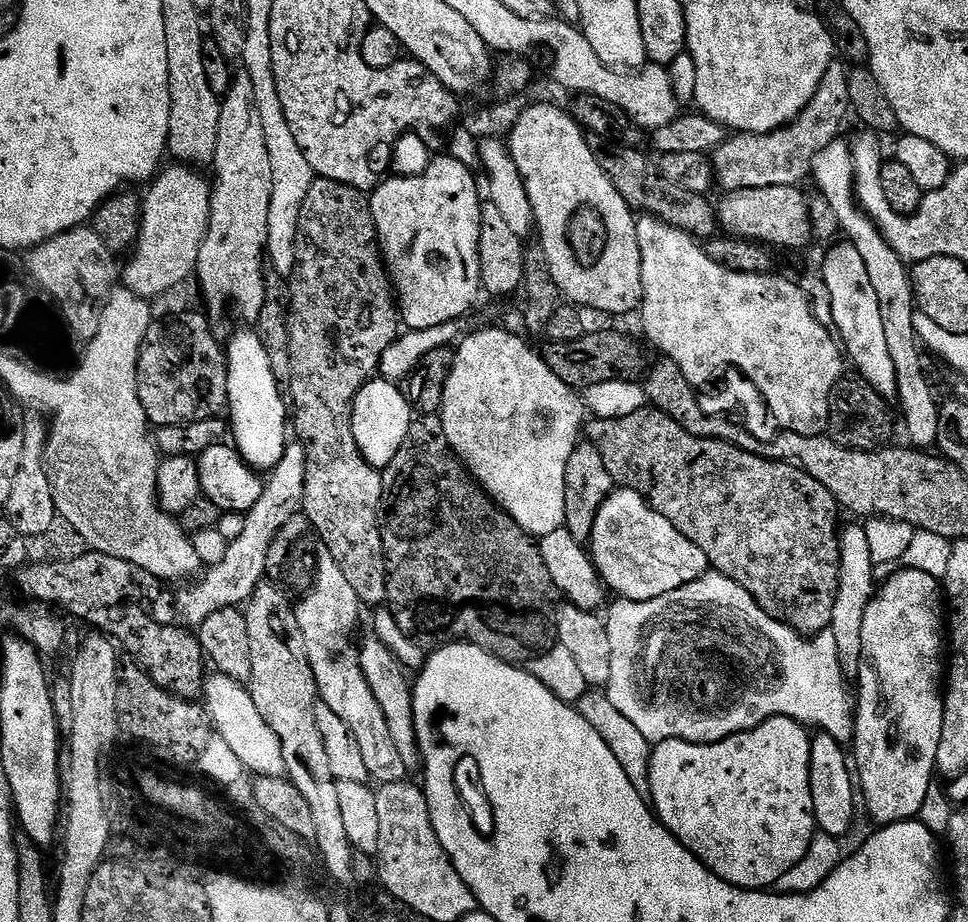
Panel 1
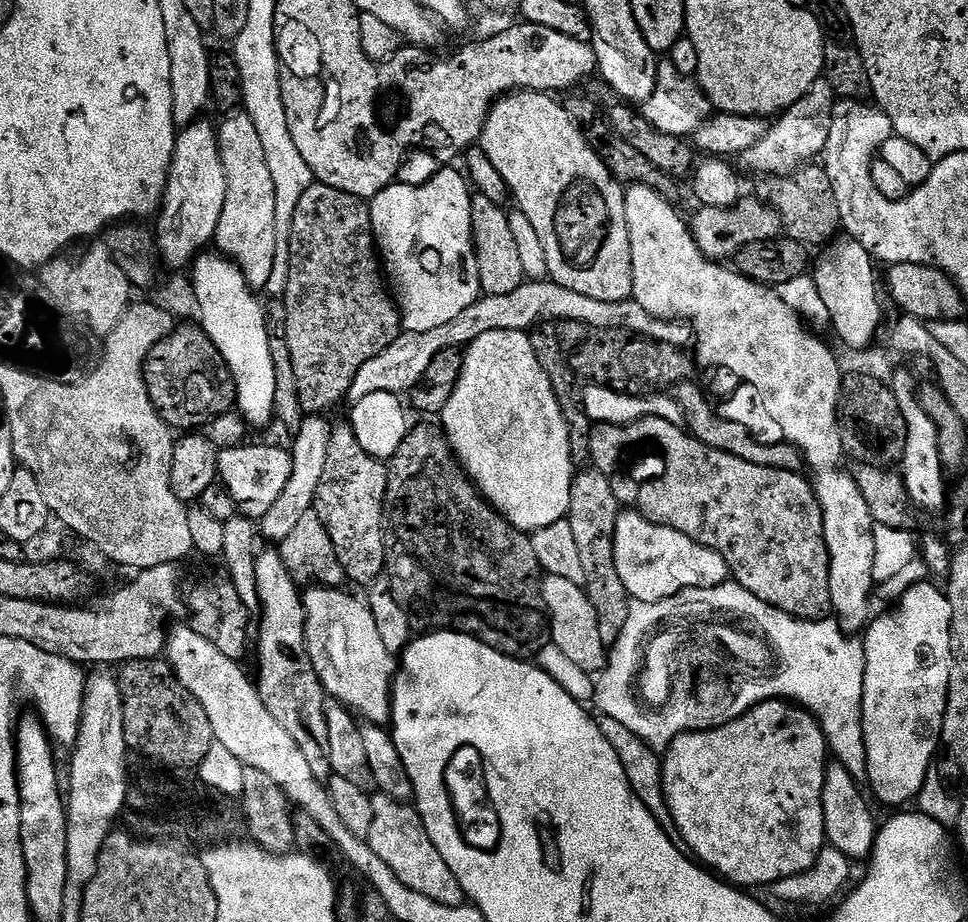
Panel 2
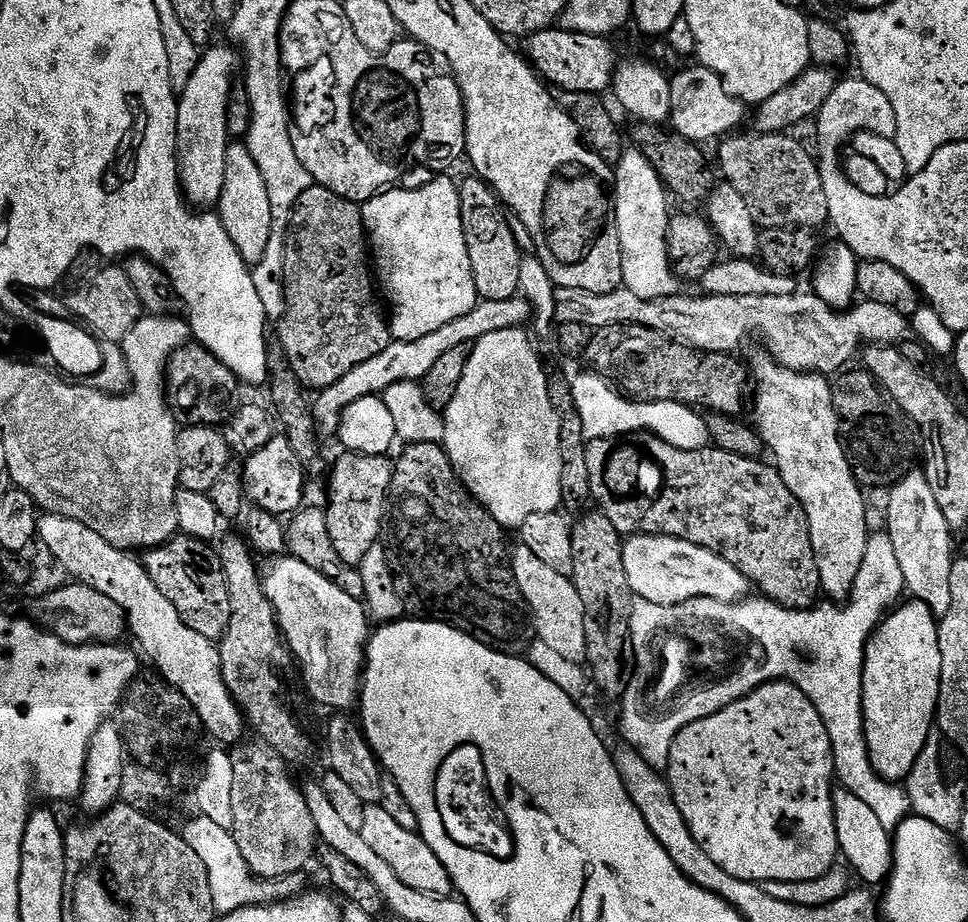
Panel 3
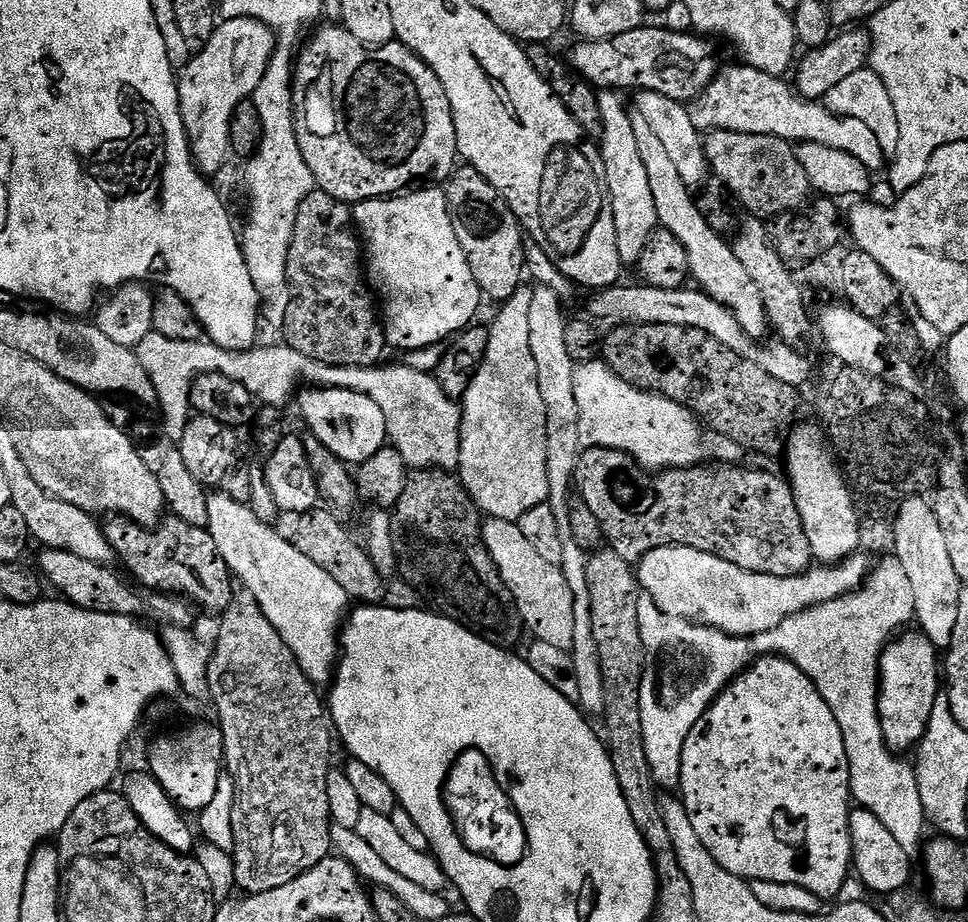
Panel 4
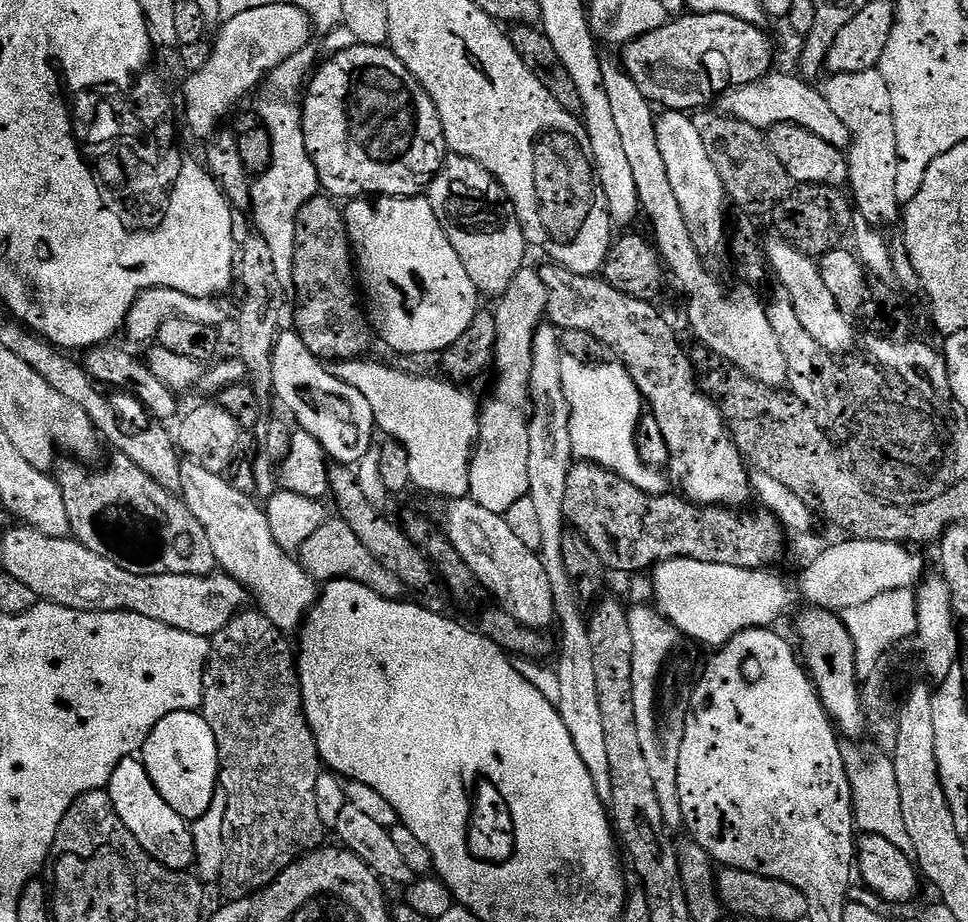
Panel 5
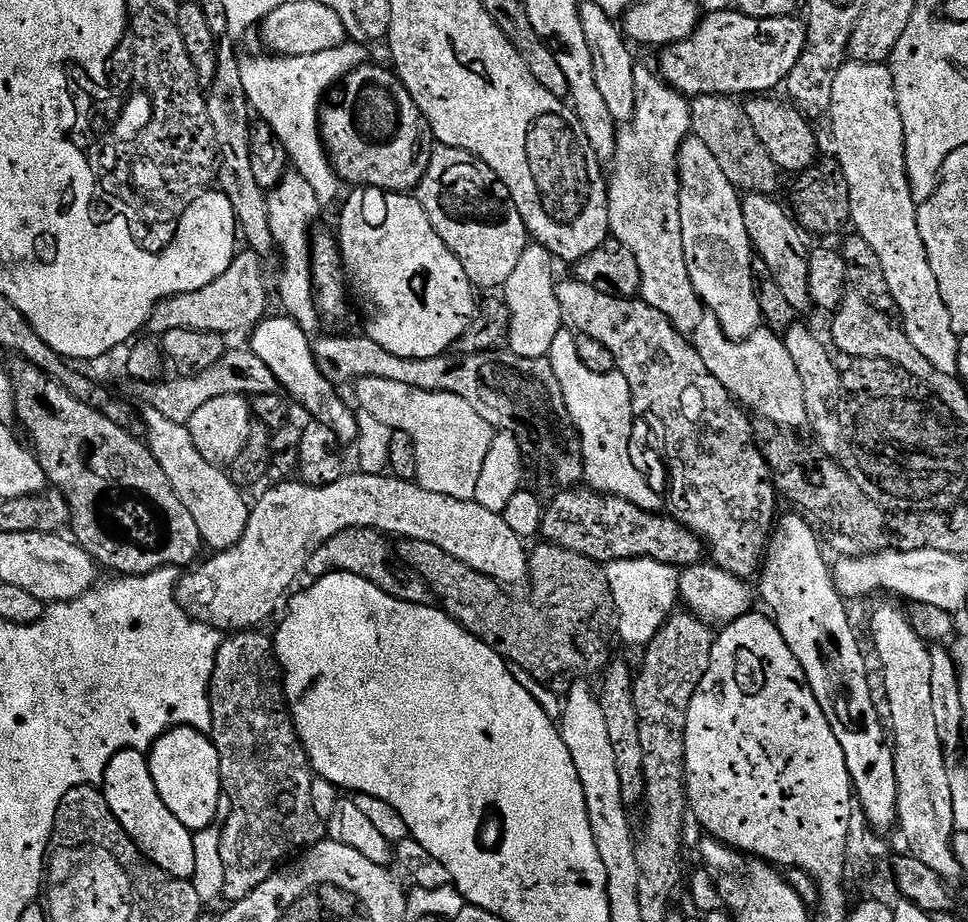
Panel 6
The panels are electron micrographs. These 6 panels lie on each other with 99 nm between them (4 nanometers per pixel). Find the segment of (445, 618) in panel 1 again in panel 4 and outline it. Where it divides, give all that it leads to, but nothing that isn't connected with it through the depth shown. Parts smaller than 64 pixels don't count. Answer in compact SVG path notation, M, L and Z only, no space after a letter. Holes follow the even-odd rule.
M421 468L413 471L409 475L406 486L402 490L402 498L398 498L396 507L391 509L392 515L392 532L393 544L396 551L396 562L398 565L399 575L404 575L404 580L416 592L421 592L426 599L429 600L431 607L435 609L439 615L450 618L454 622L458 622L464 628L469 628L474 635L480 636L486 642L496 644L499 648L508 648L519 638L522 633L522 625L520 615L518 614L518 606L514 602L514 598L510 594L510 590L506 590L506 586L502 582L502 578L498 574L498 570L494 566L494 562L490 558L486 546L484 545L484 530L482 527L482 513L476 507L476 503L470 498L470 494L465 490L464 485L451 471L443 468Z

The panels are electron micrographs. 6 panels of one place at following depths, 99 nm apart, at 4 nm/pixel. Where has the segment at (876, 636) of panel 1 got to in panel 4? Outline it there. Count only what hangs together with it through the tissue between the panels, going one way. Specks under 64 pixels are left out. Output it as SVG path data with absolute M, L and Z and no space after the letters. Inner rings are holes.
M919 631L907 632L885 644L880 655L880 725L884 741L896 754L908 754L904 752L911 753L917 747L930 722L935 698L942 692L938 650Z

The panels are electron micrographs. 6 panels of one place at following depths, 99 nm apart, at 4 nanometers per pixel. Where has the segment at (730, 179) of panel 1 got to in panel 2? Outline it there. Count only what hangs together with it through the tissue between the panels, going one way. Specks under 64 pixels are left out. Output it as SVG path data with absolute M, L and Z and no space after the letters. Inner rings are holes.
M823 78L816 80L814 86L810 86L810 90L801 100L794 102L794 106L790 106L786 112L779 113L769 123L768 133L766 138L762 138L762 142L750 146L750 150L739 156L739 167L745 173L753 172L756 178L763 178L790 175L809 162L815 161L826 146L831 112L837 101L836 91L832 89L830 82Z

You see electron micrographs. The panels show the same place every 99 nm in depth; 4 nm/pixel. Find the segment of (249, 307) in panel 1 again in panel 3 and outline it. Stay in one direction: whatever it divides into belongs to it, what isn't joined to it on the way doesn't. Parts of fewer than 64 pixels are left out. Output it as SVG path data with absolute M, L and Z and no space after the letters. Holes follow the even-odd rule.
M232 142L228 145L226 182L222 186L218 215L226 234L230 234L230 242L234 242L238 254L242 254L245 262L249 266L262 262L263 255L270 246L272 233L270 197L258 162L254 162L254 154L250 154L247 143Z

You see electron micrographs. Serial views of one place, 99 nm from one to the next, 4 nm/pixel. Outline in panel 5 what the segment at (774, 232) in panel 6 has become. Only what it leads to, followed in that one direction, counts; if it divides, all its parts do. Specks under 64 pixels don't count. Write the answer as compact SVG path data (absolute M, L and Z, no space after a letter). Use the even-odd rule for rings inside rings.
M772 234L764 240L764 252L768 255L768 267L780 279L784 286L783 291L790 298L794 310L798 310L798 316L802 318L802 326L813 335L814 339L828 352L841 354L848 352L856 344L856 332L852 329L849 313L844 312L838 302L830 295L826 282L822 282L820 265L805 252L800 252L790 241L785 240L779 234Z

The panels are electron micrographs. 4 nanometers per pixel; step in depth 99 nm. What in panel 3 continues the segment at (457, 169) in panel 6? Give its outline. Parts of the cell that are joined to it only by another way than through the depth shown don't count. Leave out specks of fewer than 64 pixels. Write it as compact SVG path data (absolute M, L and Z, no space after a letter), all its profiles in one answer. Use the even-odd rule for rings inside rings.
M471 179L460 184L460 205L462 230L466 234L466 250L470 254L476 295L480 300L502 302L520 291L518 270L522 253L518 242L514 242L514 233L510 231L510 225L506 223L505 207L500 197L485 180Z

